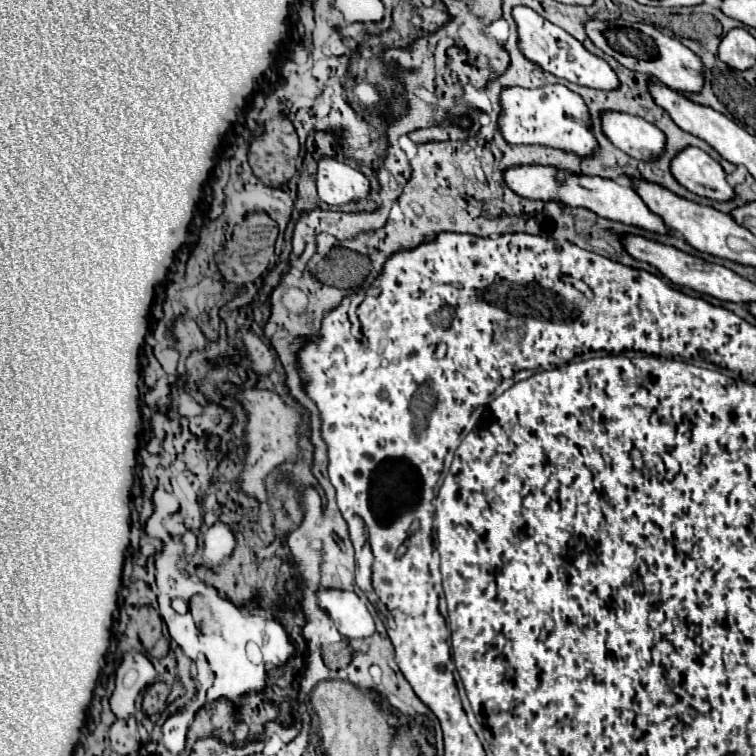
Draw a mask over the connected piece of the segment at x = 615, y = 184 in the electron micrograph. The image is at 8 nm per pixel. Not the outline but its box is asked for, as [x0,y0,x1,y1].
[504,164,668,232]

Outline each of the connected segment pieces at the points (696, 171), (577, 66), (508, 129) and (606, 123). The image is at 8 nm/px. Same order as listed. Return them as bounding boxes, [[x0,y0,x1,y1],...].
[[670,146,734,200],[512,6,618,90],[498,84,596,156],[602,110,664,160]]

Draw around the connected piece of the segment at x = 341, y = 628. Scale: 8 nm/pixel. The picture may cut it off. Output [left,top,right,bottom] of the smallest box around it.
[316,588,374,638]

